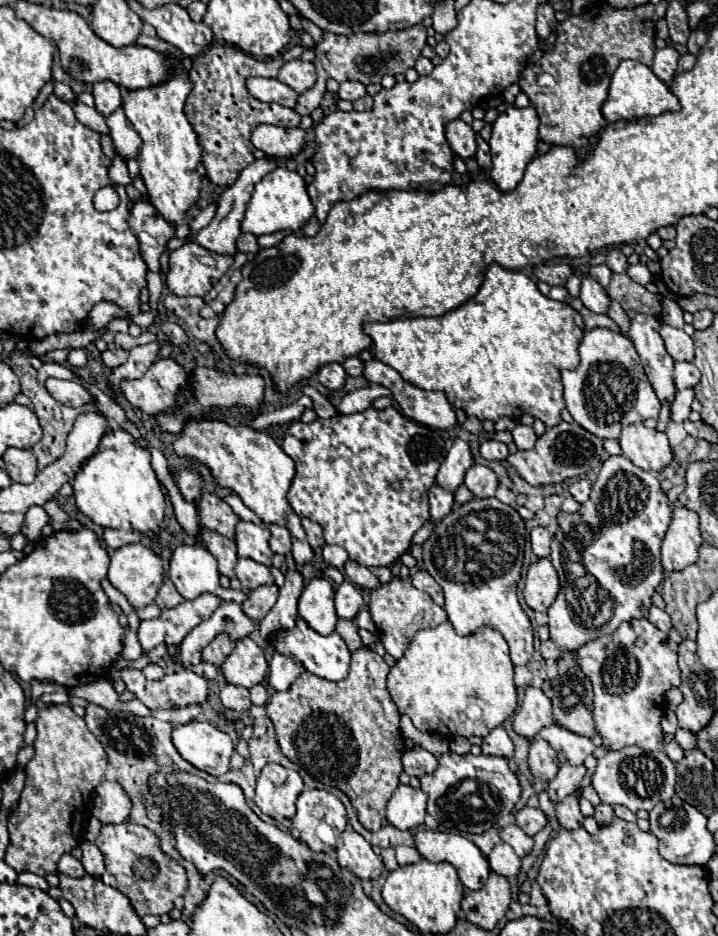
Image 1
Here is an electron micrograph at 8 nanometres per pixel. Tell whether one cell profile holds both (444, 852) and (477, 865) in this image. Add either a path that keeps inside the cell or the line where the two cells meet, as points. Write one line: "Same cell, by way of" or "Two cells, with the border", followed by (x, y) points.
Same cell, by way of (462, 851)

